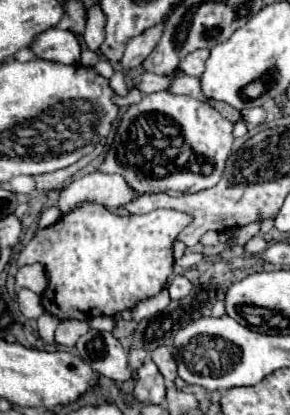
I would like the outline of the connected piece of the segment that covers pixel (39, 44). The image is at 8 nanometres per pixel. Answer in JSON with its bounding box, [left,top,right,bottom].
[32,28,82,64]

